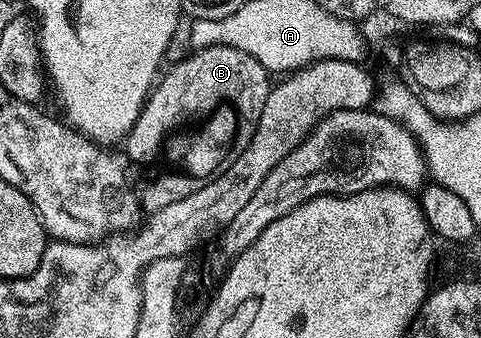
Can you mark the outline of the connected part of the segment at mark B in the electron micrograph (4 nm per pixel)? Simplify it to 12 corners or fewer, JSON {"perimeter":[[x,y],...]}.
{"perimeter":[[196,49],[156,81],[125,139],[151,167],[189,110],[235,104],[255,126],[273,85],[257,59]]}

